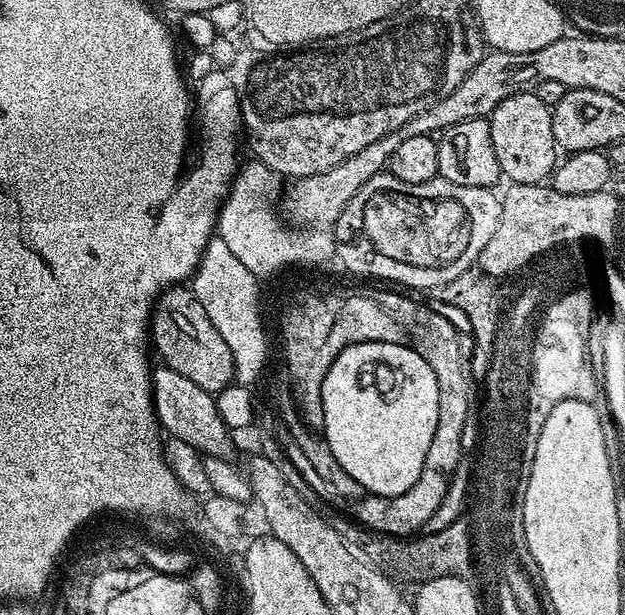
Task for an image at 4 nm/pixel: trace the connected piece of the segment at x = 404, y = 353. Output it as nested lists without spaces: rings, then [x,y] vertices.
[[[402,342],[352,343],[351,346],[344,347],[340,354],[336,356],[335,363],[329,368],[328,374],[324,378],[322,392],[324,406],[322,430],[324,431],[327,444],[332,448],[332,456],[336,456],[336,460],[340,460],[340,468],[344,468],[344,472],[348,472],[348,476],[352,476],[352,480],[359,482],[362,485],[363,491],[378,494],[380,497],[396,497],[413,486],[420,477],[425,456],[428,454],[428,448],[432,442],[433,434],[436,432],[437,422],[440,417],[438,409],[441,408],[442,402],[444,402],[444,395],[438,391],[436,372],[432,372],[428,360],[424,360],[424,356],[419,354],[413,345],[403,344]]]

